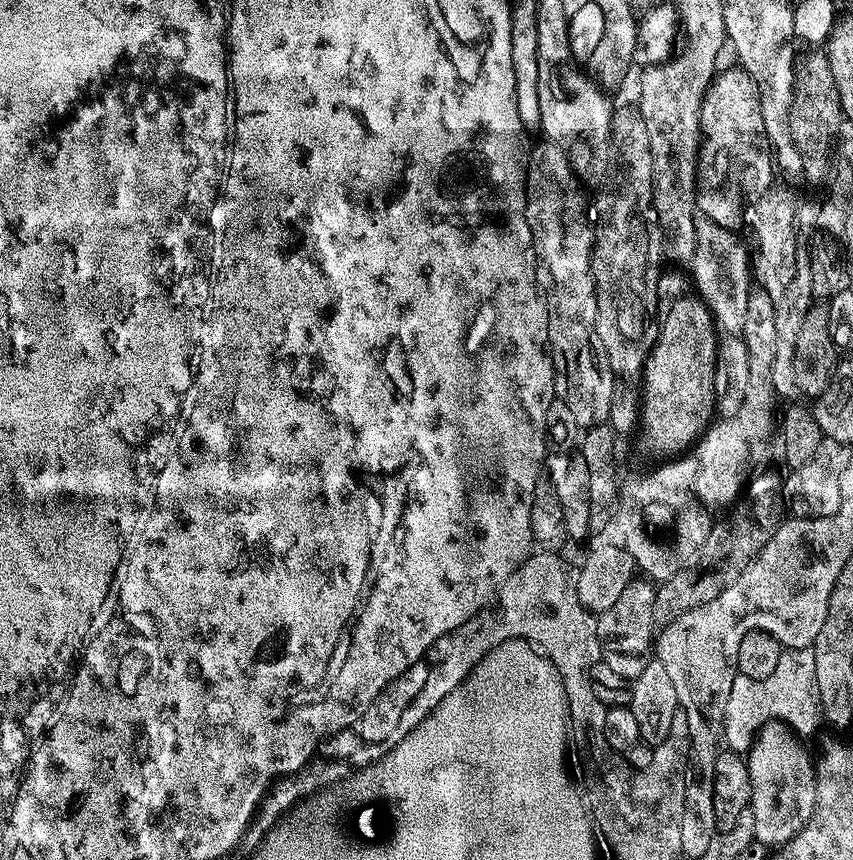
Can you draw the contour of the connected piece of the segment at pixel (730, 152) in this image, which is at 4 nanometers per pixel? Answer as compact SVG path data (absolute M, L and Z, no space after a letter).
M733 66L725 72L717 71L713 76L700 103L700 135L700 153L696 162L696 207L699 215L710 218L710 222L718 222L718 226L723 228L739 229L744 224L746 202L757 200L774 183L774 152L762 122L760 91L754 78L750 78L743 68Z

